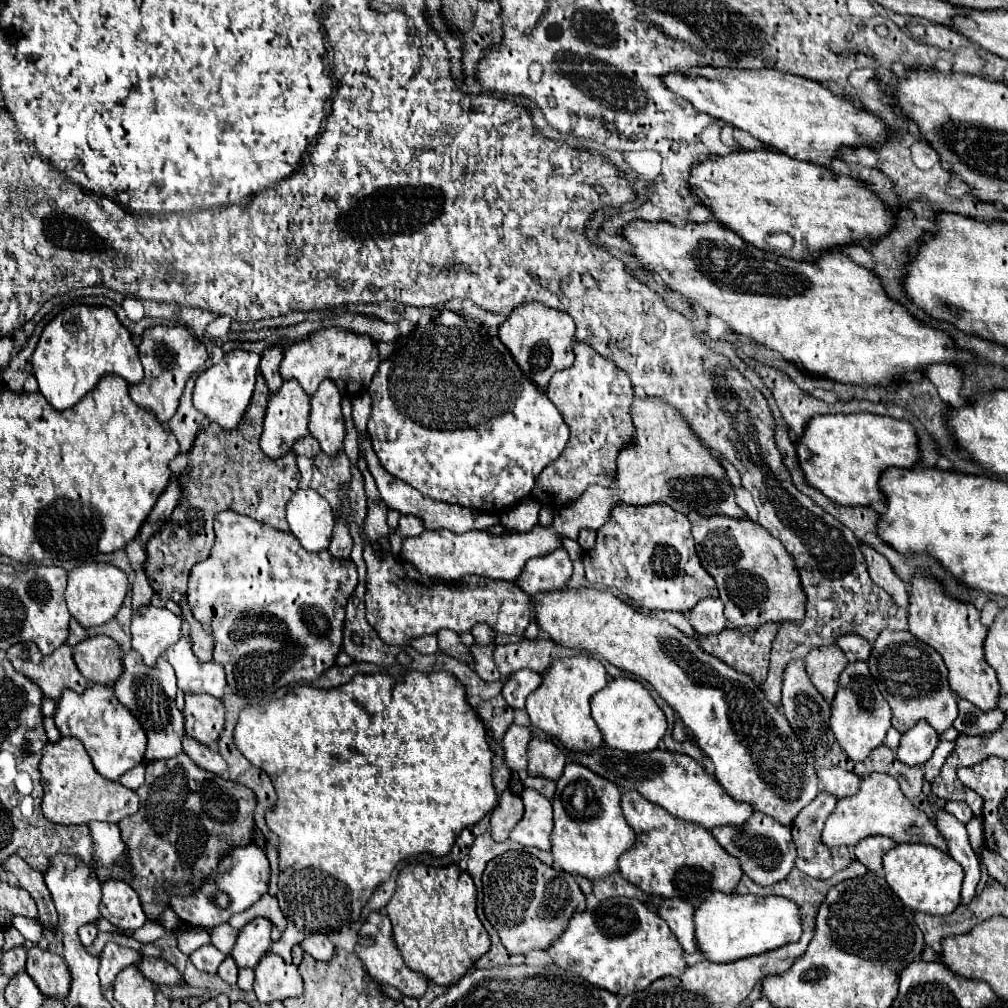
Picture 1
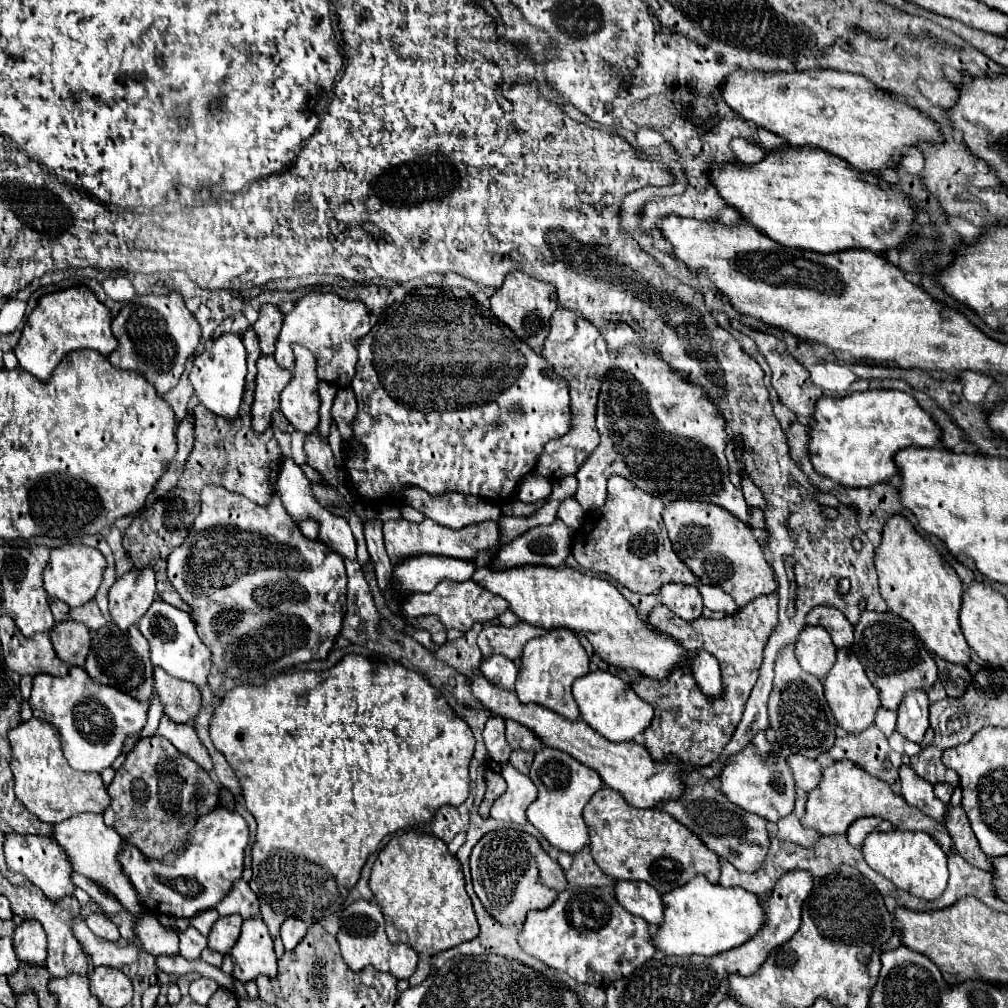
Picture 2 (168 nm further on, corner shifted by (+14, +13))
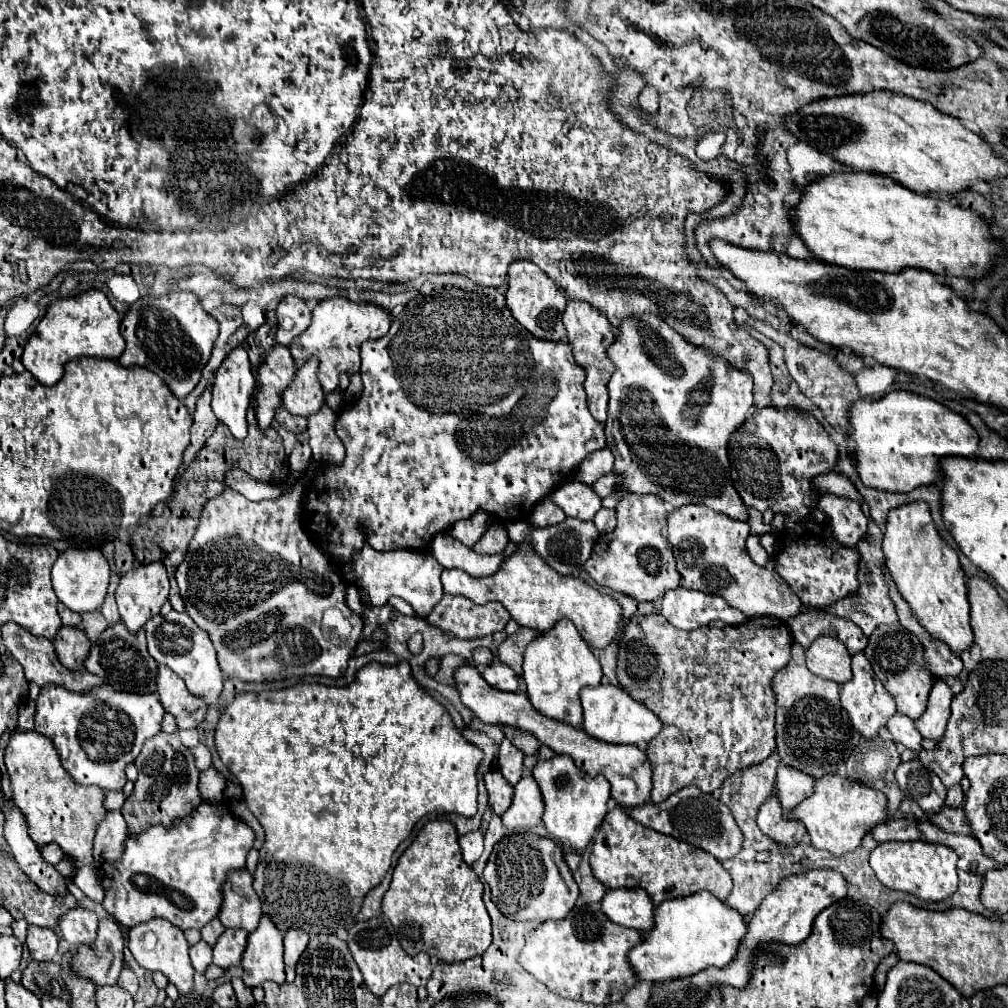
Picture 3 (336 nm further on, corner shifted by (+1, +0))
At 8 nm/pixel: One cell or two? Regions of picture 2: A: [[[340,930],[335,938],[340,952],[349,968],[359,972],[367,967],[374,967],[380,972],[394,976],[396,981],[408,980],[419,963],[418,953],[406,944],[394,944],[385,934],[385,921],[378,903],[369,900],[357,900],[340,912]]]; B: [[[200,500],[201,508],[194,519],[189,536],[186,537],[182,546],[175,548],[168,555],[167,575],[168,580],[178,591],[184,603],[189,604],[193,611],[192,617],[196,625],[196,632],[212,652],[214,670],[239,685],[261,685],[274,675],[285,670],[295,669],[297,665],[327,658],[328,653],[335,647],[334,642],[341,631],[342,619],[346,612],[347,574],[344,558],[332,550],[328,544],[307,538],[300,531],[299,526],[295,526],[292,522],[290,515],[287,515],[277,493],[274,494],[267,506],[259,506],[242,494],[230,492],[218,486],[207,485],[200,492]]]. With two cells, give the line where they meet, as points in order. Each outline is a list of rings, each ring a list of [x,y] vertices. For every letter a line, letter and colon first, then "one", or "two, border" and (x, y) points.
A: one
B: one

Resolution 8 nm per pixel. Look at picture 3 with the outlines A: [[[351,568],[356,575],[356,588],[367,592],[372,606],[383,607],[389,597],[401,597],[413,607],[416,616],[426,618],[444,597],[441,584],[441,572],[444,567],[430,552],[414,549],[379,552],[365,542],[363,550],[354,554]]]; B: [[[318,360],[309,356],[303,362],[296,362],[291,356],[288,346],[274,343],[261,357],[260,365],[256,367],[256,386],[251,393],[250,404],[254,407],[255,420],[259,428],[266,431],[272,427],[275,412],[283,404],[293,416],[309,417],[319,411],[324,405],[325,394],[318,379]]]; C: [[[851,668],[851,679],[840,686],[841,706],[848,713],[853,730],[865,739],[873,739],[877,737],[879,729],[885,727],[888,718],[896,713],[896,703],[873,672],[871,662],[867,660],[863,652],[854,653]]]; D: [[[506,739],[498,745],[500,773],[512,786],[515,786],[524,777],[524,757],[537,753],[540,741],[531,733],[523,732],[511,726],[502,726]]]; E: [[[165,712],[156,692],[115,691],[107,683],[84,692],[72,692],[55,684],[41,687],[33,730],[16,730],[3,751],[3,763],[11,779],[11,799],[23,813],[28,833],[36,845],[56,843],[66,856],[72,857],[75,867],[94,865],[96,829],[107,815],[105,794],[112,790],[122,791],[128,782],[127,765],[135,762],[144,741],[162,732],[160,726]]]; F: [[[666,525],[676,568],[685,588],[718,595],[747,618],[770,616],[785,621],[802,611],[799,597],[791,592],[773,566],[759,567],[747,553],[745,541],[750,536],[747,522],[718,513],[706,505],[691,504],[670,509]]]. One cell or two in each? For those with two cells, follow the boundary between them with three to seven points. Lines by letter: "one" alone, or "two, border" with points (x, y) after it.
A: one
B: two, border (297, 363), (292, 377), (282, 391), (282, 403)
C: one
D: two, border (506, 738), (516, 747), (525, 756)
E: two, border (33, 730), (51, 741), (60, 765), (75, 782), (94, 784), (105, 792)
F: one

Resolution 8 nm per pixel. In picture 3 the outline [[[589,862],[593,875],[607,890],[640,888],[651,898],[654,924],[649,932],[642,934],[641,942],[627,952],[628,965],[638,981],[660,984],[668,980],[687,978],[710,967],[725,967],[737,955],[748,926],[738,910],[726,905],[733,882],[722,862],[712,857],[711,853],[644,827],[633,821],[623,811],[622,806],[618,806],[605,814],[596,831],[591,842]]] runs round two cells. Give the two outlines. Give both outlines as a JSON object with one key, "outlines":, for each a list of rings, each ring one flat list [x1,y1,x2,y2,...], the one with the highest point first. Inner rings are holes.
{"outlines":[[[622,806,605,814,591,842,589,862,593,875,607,890,644,889,653,906,698,892,712,893,719,901,726,902,733,888,729,872,711,853,644,827,633,821]],[[709,892,677,897,654,906,654,924,638,945,627,952,638,981,653,984,687,978,710,967,722,968,734,959,748,926,744,916]]]}

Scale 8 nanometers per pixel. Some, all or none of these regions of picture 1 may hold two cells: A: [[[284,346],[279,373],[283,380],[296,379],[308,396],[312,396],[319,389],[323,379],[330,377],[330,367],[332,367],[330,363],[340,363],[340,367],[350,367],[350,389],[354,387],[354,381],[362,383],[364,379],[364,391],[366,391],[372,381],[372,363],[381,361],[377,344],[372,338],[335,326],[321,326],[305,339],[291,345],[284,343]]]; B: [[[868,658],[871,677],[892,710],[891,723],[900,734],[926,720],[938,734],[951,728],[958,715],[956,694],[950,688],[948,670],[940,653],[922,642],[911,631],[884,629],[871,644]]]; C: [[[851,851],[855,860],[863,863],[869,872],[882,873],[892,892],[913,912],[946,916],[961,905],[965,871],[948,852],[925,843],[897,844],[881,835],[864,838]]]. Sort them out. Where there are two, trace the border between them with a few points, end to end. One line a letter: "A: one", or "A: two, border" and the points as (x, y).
A: one
B: one
C: two, border (896, 844), (883, 855), (882, 872)

